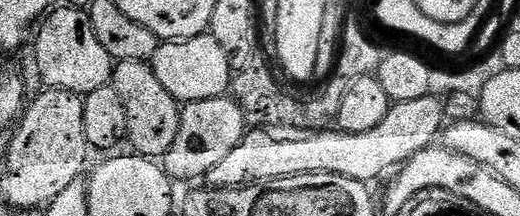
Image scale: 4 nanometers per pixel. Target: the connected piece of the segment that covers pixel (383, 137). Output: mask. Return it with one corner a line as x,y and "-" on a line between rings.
434,95
393,102
388,115
384,115
379,125
367,133
306,131
301,135
277,137
277,132
254,127
241,143
232,147
231,153
221,163
216,163
216,167
206,173
204,181
212,189
243,189
246,185
264,185
285,177
331,173
373,183
389,169
397,170
420,151
431,148
437,137
439,140
443,129
444,105

